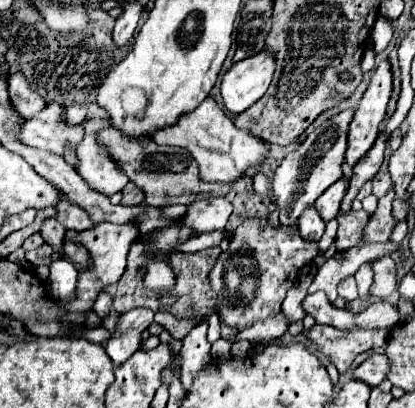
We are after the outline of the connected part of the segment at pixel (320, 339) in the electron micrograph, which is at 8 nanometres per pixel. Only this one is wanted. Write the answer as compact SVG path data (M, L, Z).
M316 323L312 329L306 331L308 341L312 341L316 349L336 365L338 373L346 373L360 353L382 347L388 341L388 335L390 329L342 331L320 323Z

